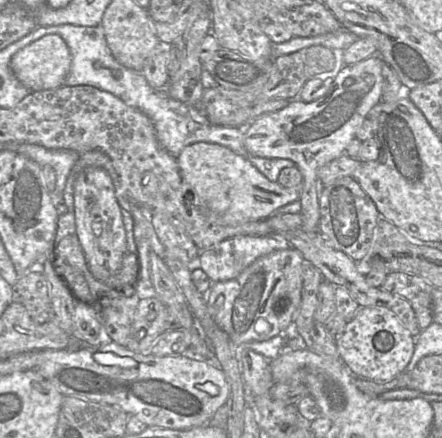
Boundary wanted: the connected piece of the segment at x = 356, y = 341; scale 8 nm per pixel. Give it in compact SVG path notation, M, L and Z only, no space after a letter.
M360 307L347 322L336 345L340 359L355 377L384 383L405 370L414 352L415 337L391 310L384 307Z

